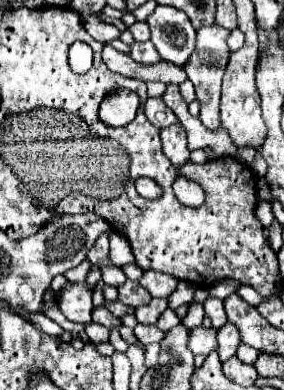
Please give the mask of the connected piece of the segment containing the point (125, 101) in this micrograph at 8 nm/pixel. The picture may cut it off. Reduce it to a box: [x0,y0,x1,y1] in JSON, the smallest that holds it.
[99,89,139,127]

